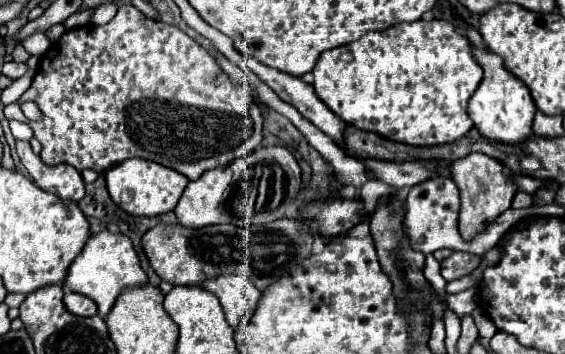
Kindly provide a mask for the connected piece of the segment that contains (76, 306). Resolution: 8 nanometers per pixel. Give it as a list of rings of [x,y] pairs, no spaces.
[[[64,291],[64,297],[62,297],[62,303],[66,303],[66,309],[78,317],[92,317],[98,313],[96,305],[92,299],[84,297],[84,295],[78,295],[78,293],[72,293],[72,291]]]

